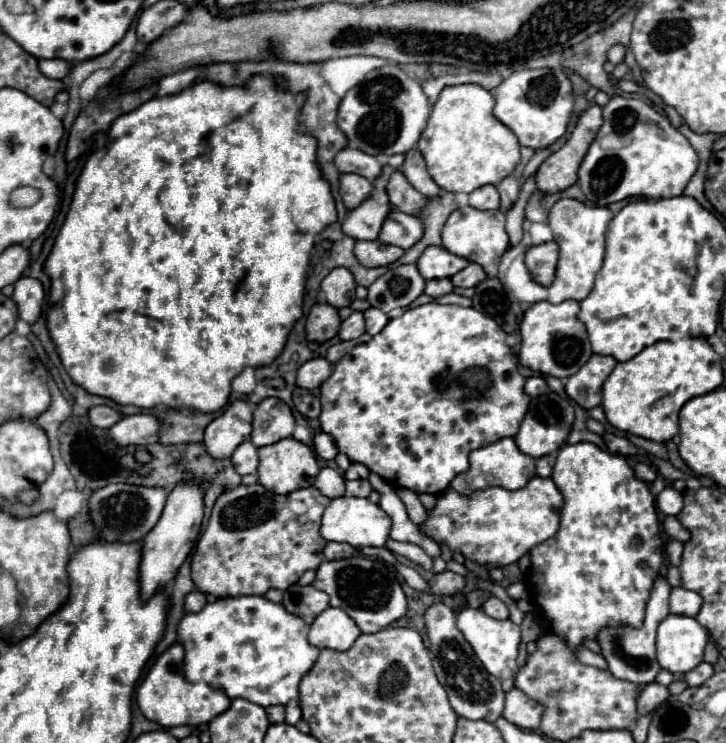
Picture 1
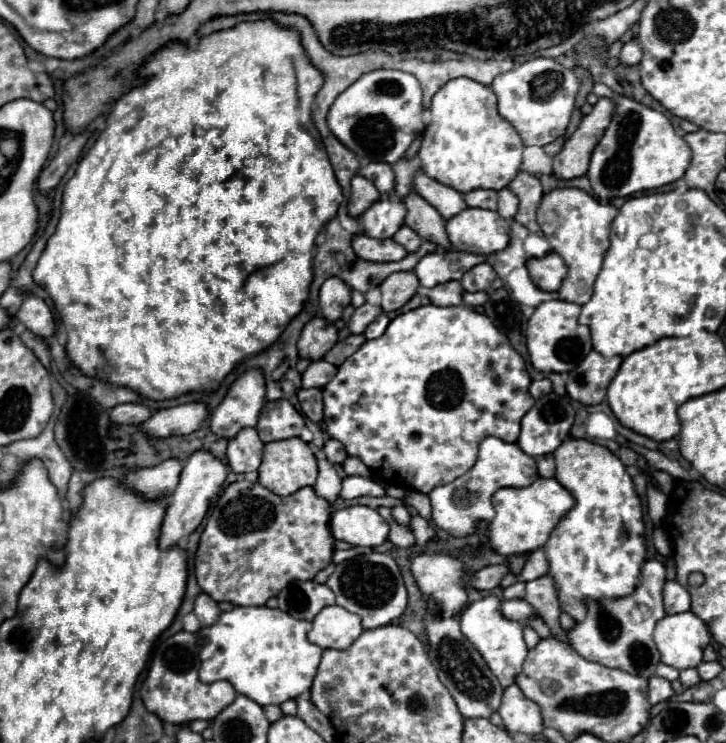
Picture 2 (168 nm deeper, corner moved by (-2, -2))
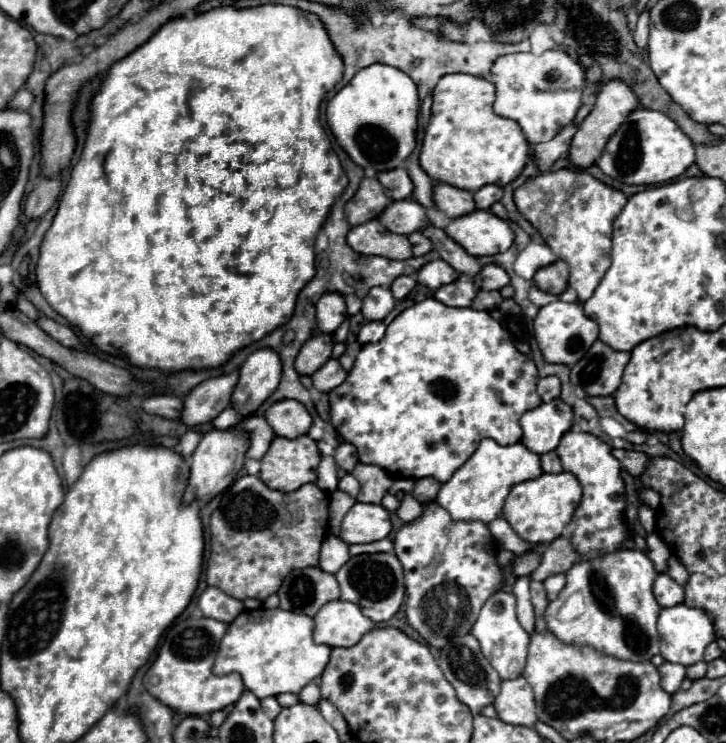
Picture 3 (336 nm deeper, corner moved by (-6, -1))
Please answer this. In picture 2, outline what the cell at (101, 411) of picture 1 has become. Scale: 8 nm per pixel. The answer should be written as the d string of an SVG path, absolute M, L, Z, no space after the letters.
M119 404L111 408L111 420L117 424L143 424L151 414L153 410L143 404Z

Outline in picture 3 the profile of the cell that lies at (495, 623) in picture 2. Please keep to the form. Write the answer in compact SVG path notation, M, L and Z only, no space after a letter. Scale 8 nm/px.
M497 591L495 595L491 595L485 601L483 609L479 611L479 617L473 623L471 633L477 637L483 655L491 661L493 669L499 673L499 677L503 681L515 679L515 677L521 675L521 669L523 669L525 657L527 657L529 635L523 631L523 627L517 621L517 615L515 615L515 597L511 593Z

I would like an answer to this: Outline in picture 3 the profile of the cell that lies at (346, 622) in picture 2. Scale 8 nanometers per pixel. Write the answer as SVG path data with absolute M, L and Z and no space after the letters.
M329 601L315 615L315 643L329 647L353 647L359 639L373 629L373 621L367 619L355 603Z

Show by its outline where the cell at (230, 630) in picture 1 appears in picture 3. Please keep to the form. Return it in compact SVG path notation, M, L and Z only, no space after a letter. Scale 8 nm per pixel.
M251 609L241 611L227 627L219 643L213 665L215 675L239 673L245 687L259 699L277 697L281 693L299 693L307 683L317 679L327 661L331 647L313 641L313 619L283 609Z

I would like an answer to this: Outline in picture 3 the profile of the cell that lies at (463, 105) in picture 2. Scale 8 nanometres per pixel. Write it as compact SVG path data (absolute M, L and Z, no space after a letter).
M443 75L439 79L435 91L433 91L433 109L431 109L431 121L423 137L419 163L423 171L439 183L449 183L453 187L465 189L465 191L479 191L483 185L499 185L505 187L513 179L517 179L529 159L529 143L513 119L505 119L493 113L493 101L495 101L495 85L485 81L483 77L475 75Z

